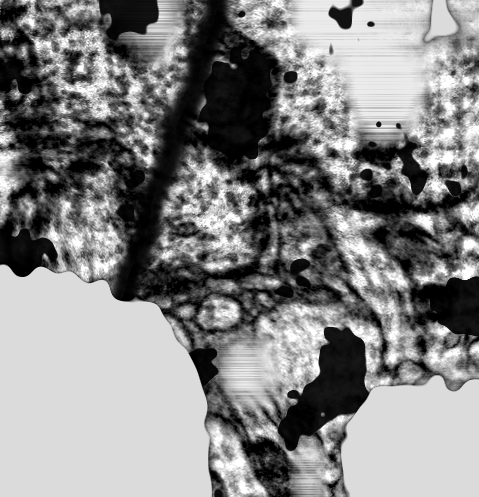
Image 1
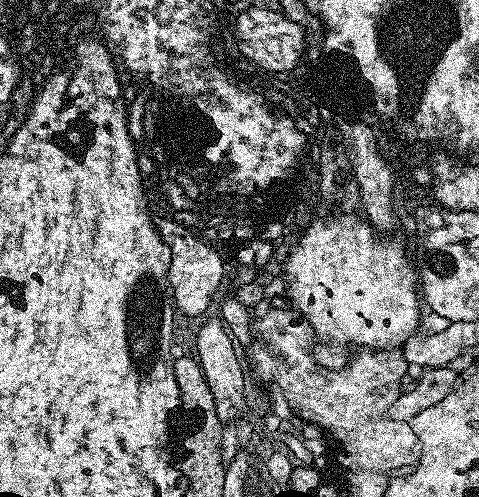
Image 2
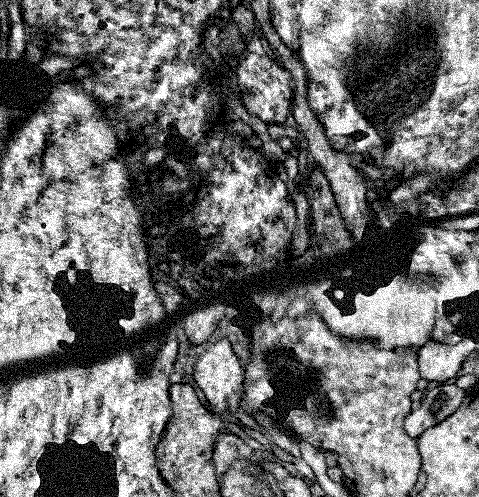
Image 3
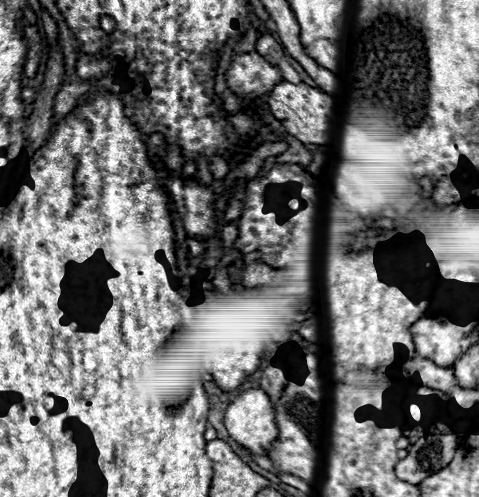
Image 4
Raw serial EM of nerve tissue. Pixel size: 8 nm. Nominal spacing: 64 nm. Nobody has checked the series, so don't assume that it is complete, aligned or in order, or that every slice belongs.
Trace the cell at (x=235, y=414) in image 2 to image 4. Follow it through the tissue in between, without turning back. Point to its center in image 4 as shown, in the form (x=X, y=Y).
(x=249, y=419)

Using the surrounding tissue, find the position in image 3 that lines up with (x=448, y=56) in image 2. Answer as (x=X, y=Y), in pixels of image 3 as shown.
(x=421, y=114)

